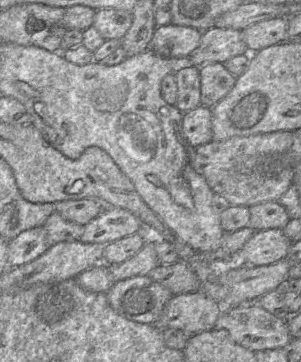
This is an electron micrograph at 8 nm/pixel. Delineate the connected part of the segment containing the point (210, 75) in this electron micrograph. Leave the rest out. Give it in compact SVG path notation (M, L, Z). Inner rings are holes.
M207 63L200 66L200 101L212 108L235 85L233 76L222 63Z

